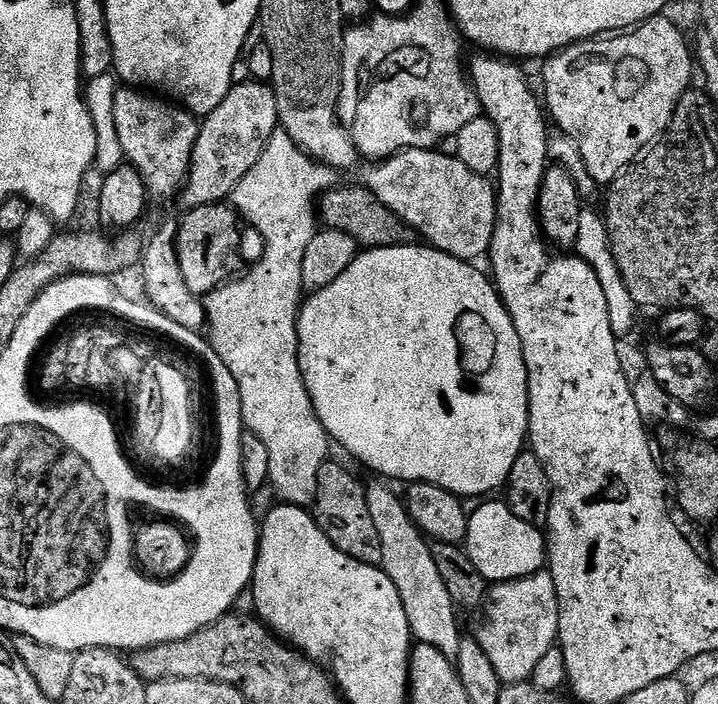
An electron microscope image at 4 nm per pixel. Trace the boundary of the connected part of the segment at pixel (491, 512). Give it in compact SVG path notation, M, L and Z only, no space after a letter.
M489 499L487 502L484 502L484 503L489 502L489 504L484 504L484 505L481 506L481 508L476 508L474 510L471 509L471 512L470 512L470 515L469 515L469 518L468 518L468 538L467 538L467 541L466 541L466 554L474 562L474 566L478 570L478 574L482 574L484 576L485 580L487 580L489 582L499 582L499 581L502 581L502 580L520 580L524 576L533 576L536 572L541 571L541 569L543 569L545 567L545 564L546 564L546 536L545 536L545 533L543 531L541 531L541 529L539 527L537 527L537 525L531 524L530 522L522 522L522 518L518 518L518 514L514 514L514 510L510 510L508 508L507 503L504 503L504 502L500 501L500 504L499 504L498 501L496 501L496 500L491 501L491 500L492 499Z

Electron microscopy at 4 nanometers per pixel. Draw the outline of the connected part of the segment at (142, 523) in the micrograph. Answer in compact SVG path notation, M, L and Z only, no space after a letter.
M127 500L124 504L124 524L128 528L128 564L132 564L132 572L140 576L148 584L157 584L160 588L172 588L172 584L180 584L184 576L188 576L188 568L196 561L196 552L200 552L200 536L196 536L196 528L179 516L176 512L167 512L155 508L140 500Z

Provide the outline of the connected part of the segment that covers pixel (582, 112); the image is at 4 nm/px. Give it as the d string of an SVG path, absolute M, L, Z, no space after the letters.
M664 14L651 16L631 30L571 44L543 61L542 100L547 115L553 125L560 124L559 131L567 134L576 145L590 178L596 180L597 185L611 184L645 149L655 144L661 134L668 131L682 94L689 91L691 84L688 83L692 80L692 70L694 72L694 52L690 44L688 48L679 26L666 17Z

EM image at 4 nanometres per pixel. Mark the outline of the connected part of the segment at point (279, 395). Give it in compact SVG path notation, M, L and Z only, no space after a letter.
M283 130L275 132L274 135L268 139L268 145L262 150L262 158L258 158L258 162L254 162L250 174L246 174L246 178L242 178L242 182L238 182L238 186L233 190L230 197L230 203L242 217L243 223L247 225L247 227L249 224L250 227L256 228L257 234L264 239L264 257L262 257L244 277L241 275L239 278L233 278L203 297L207 339L210 341L212 349L222 358L222 362L226 362L226 370L230 370L230 374L234 374L234 382L238 382L238 394L242 394L242 418L244 419L245 429L253 432L258 438L262 438L266 450L270 453L268 484L270 488L273 488L273 490L280 495L279 499L285 504L311 505L316 499L318 474L322 470L322 466L329 463L330 460L330 456L328 456L330 437L327 430L322 426L322 422L316 416L314 406L310 402L310 394L306 390L304 379L302 378L300 359L298 358L296 322L302 303L302 295L300 296L300 292L303 293L305 291L305 286L302 282L302 257L306 254L306 246L310 246L310 238L314 238L318 231L318 198L323 196L324 193L329 192L332 188L337 187L338 180L336 180L336 176L338 176L337 169L329 168L328 165L321 164L320 161L312 159L311 156L307 156Z

